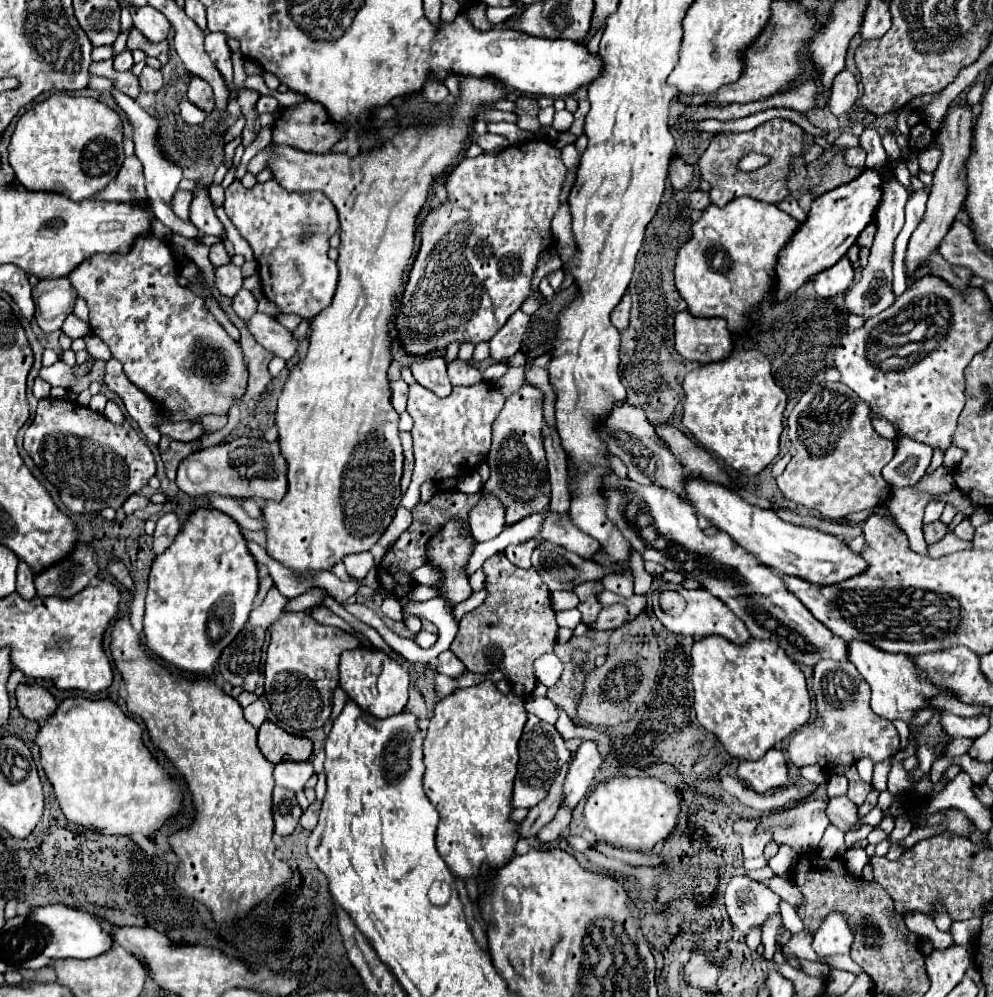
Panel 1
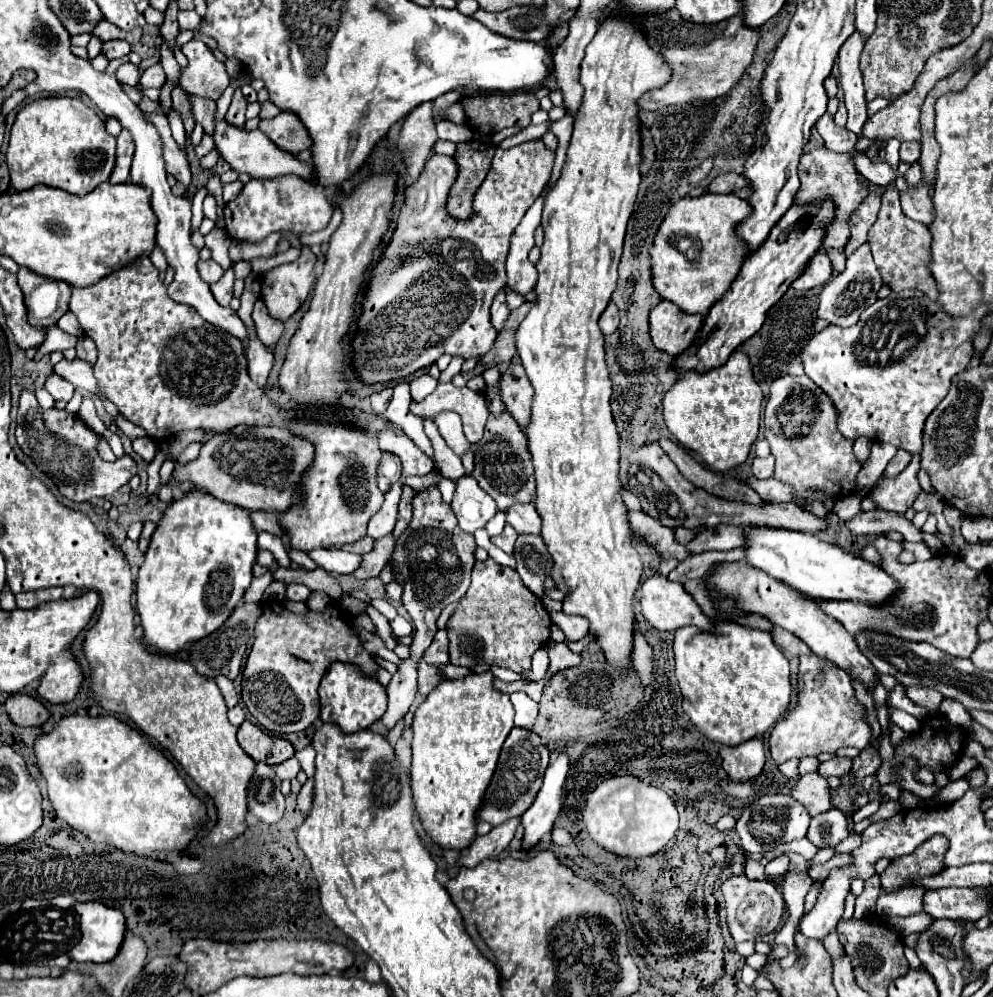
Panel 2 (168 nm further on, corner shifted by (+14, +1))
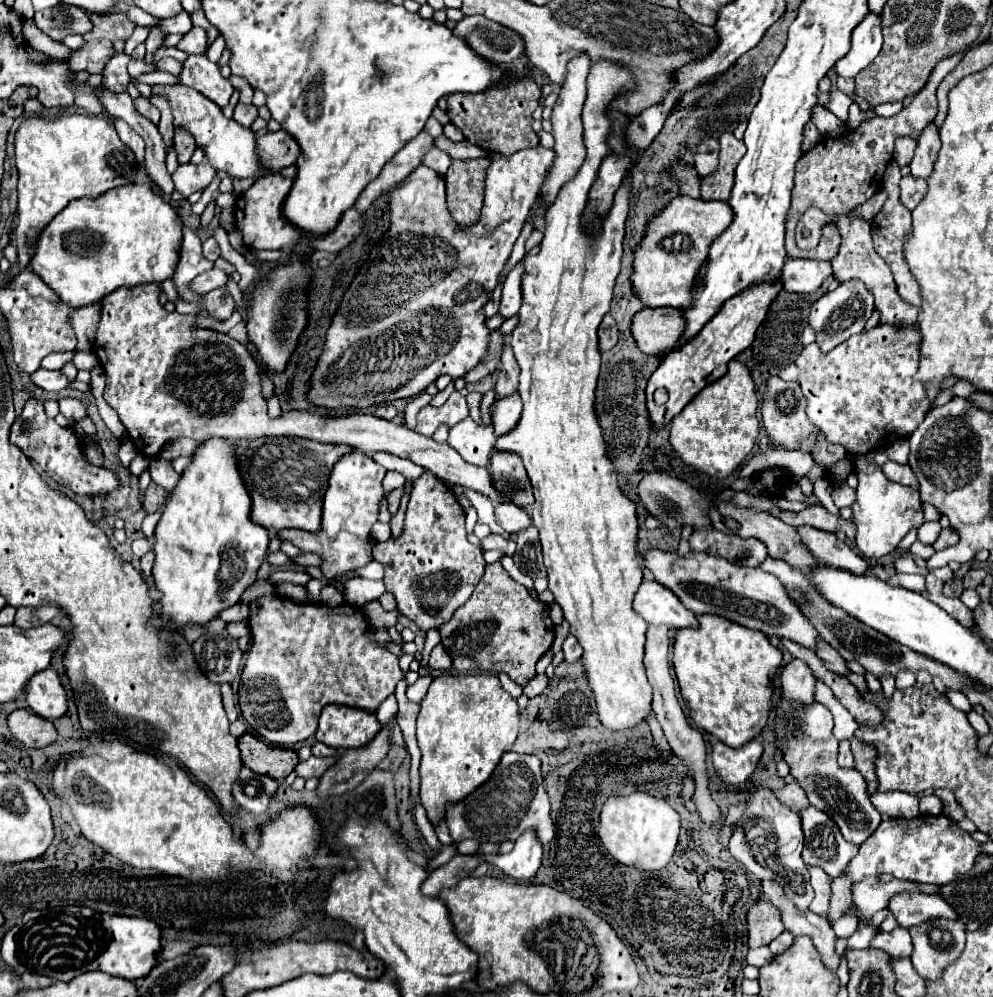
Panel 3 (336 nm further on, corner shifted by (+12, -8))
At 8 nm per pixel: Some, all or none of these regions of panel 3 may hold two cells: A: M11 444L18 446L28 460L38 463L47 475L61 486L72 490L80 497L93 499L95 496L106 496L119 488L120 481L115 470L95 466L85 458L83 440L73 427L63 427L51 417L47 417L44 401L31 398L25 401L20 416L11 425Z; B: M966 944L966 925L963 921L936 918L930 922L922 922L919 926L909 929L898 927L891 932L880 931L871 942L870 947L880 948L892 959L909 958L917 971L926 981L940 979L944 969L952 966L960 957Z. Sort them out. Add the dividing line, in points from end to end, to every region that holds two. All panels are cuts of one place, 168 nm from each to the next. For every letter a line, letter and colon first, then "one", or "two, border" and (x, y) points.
A: one
B: two, border (909, 929), (908, 932), (912, 942), (910, 958)

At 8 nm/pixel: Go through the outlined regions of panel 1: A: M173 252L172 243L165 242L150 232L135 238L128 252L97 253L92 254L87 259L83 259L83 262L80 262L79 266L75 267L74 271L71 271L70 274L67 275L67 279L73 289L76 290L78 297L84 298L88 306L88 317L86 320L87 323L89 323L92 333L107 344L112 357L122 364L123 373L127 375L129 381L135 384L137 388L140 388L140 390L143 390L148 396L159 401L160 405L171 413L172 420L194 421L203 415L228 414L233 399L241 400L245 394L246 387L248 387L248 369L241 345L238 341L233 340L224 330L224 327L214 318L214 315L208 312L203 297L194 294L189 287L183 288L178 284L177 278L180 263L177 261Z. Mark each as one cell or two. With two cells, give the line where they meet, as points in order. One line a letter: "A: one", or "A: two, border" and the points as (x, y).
A: one

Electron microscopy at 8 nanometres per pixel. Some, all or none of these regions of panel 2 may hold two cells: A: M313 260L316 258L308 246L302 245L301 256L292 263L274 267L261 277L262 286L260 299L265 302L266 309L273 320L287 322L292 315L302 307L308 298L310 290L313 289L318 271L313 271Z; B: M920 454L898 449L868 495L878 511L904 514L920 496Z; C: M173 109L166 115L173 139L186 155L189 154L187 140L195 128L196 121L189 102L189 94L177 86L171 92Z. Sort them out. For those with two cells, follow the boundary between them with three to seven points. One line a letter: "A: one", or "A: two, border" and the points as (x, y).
A: one
B: two, border (911, 454), (911, 458), (904, 469), (892, 475), (884, 474)
C: two, border (174, 108), (181, 119), (184, 132), (188, 137)

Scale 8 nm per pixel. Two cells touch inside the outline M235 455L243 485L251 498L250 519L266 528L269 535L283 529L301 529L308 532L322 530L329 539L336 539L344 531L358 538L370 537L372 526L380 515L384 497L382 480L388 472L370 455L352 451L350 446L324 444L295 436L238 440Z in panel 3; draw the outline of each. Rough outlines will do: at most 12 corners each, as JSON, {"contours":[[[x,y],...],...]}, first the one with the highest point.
{"contours":[[[238,440],[250,519],[269,535],[320,530],[350,446]],[[352,451],[331,469],[320,530],[370,537],[387,472]]]}

